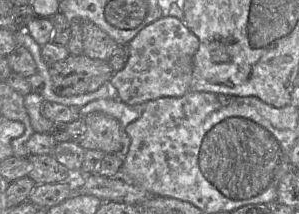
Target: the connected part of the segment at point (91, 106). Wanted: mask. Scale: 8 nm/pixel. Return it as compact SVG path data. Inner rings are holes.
M98 99L80 108L80 115L84 118L93 112L101 112L112 116L120 123L120 133L123 141L123 147L120 152L116 152L123 162L129 151L131 140L126 132L126 127L137 120L146 109L146 103L129 106L120 99Z

